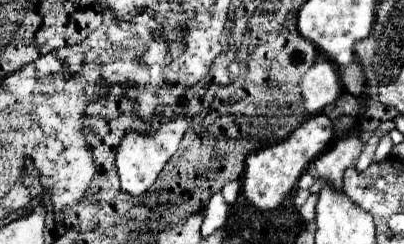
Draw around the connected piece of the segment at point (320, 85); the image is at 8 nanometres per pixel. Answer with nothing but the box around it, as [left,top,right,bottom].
[300,59,340,115]

